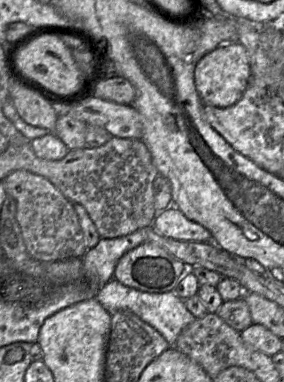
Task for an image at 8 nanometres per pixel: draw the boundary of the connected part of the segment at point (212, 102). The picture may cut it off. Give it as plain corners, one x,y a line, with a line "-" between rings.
239,42
223,44
206,54
196,65
194,81
196,90
205,105
228,108
237,103
247,89
252,77
245,47

